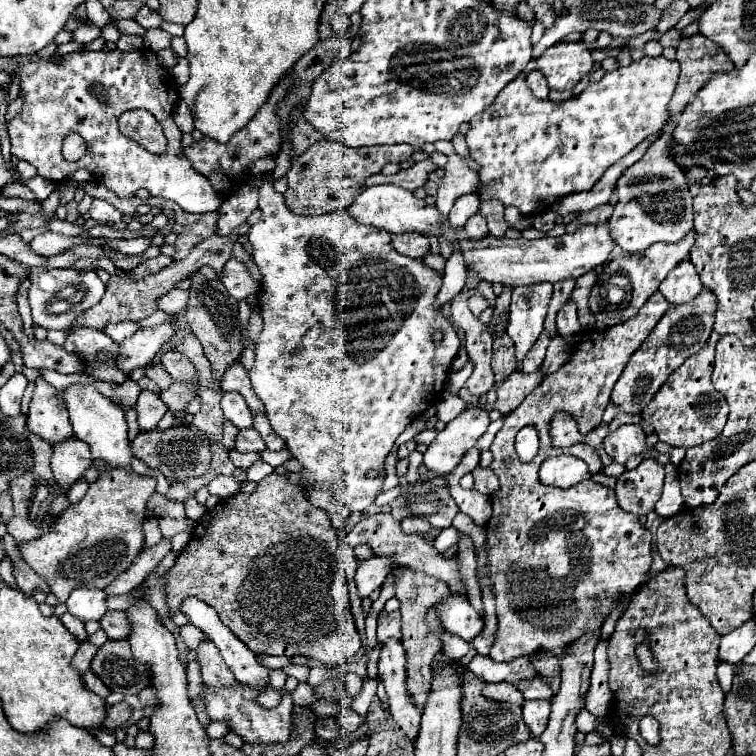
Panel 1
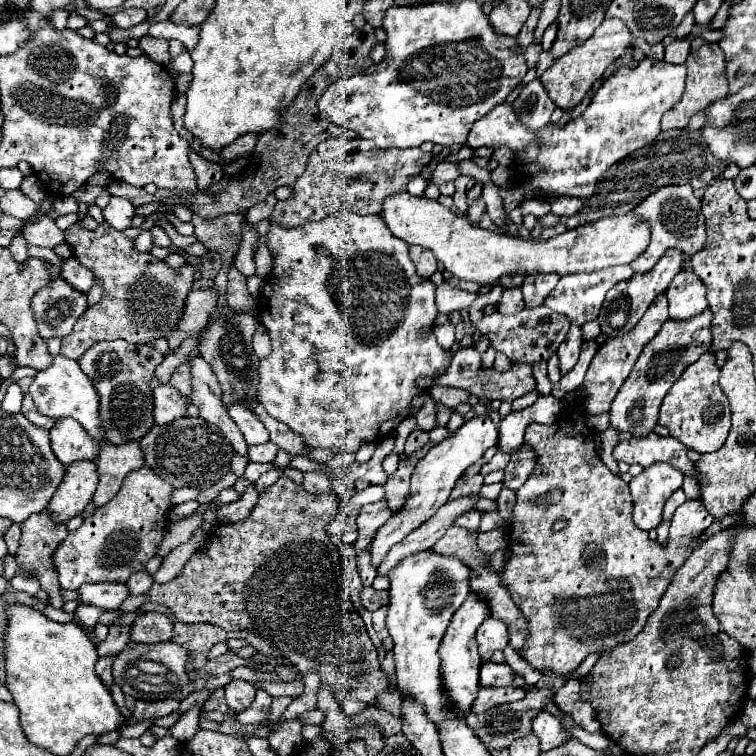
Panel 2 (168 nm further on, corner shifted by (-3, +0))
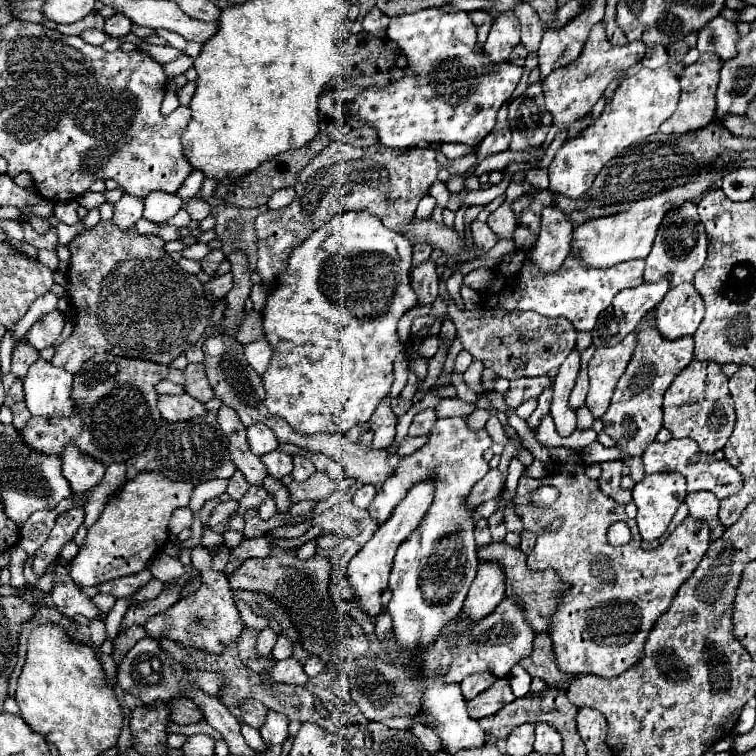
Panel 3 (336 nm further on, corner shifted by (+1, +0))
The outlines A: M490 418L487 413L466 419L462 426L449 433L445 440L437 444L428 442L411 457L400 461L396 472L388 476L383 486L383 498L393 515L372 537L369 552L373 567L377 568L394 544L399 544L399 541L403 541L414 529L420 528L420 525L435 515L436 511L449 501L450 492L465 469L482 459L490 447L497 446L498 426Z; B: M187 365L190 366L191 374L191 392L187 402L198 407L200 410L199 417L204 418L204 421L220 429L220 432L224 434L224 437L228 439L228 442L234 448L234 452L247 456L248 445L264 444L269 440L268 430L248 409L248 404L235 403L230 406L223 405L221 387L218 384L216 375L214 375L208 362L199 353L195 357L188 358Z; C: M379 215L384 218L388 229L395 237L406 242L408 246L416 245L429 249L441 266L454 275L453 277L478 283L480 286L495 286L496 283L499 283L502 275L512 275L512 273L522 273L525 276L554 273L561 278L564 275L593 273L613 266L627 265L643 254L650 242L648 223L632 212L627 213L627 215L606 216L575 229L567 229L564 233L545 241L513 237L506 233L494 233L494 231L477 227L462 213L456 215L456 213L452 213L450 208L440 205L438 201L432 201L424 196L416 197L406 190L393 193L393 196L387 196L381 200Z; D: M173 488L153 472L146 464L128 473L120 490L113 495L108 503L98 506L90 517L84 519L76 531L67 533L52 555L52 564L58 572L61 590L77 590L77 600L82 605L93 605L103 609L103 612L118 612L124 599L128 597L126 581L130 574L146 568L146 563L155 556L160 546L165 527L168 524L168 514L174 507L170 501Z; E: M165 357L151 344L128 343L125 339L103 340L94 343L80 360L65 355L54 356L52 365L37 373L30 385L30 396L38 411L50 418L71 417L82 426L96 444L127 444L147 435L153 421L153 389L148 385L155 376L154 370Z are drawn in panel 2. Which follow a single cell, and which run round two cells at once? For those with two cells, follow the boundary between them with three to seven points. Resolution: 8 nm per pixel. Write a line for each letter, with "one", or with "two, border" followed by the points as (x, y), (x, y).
A: two, border (434, 443), (412, 469), (408, 498), (403, 507), (399, 511), (392, 513)
B: two, border (227, 406), (227, 415), (248, 444)
C: one
D: two, border (124, 584), (117, 582), (88, 582), (82, 584), (77, 590)
E: two, border (77, 360), (79, 368), (88, 377), (99, 397), (99, 417), (106, 442)

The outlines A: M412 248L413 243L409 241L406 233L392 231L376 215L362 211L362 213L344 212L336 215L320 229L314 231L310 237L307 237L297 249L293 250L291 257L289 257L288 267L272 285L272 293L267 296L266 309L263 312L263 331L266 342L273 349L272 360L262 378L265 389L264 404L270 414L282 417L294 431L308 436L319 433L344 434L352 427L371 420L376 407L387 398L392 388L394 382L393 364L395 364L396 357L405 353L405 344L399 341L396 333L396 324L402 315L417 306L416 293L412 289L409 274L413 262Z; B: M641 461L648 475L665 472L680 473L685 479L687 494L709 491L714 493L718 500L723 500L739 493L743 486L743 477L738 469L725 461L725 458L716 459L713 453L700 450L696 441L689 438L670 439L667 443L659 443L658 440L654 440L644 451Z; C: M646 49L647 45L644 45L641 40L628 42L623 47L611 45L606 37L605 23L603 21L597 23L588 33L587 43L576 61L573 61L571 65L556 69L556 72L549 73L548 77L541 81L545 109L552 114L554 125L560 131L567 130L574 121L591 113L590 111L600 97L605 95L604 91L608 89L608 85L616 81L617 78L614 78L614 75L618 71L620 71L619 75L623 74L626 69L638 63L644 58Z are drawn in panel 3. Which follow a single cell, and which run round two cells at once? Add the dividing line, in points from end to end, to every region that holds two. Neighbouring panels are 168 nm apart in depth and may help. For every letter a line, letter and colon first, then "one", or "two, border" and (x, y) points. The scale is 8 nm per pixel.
A: one
B: one
C: one

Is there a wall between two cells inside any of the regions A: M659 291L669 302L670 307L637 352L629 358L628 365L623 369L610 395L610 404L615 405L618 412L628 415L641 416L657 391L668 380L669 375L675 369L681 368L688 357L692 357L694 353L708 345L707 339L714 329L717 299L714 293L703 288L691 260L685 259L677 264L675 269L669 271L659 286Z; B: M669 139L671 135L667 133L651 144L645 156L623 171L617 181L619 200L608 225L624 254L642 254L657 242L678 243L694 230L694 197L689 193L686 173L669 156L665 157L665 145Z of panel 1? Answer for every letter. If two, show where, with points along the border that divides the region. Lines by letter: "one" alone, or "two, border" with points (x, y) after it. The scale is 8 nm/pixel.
A: two, border (703, 289), (687, 302), (670, 305)
B: one

